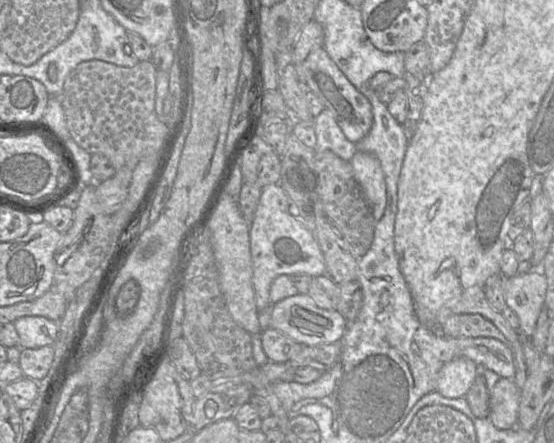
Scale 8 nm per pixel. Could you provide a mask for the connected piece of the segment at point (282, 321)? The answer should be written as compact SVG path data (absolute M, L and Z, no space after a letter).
M297 294L273 305L270 327L303 346L339 342L346 330L347 320L337 310L319 308L307 294Z

